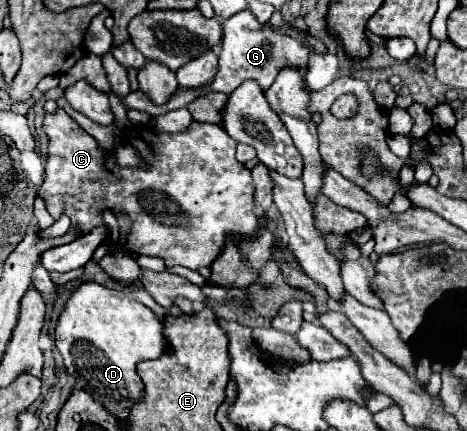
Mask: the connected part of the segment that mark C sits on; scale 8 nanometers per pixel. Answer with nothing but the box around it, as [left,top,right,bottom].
[37,106,257,270]

